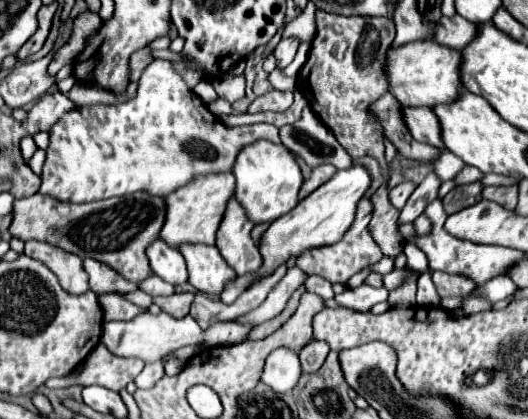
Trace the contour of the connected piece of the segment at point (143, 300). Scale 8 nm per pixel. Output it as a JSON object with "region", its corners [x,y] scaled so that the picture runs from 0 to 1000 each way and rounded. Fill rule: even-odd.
{"region":[[[254,695],[254,699],[239,699],[239,714],[242,718],[254,718],[261,733],[273,733],[273,737],[280,737],[284,728],[288,728],[288,709],[284,704],[277,704],[273,695]]]}

